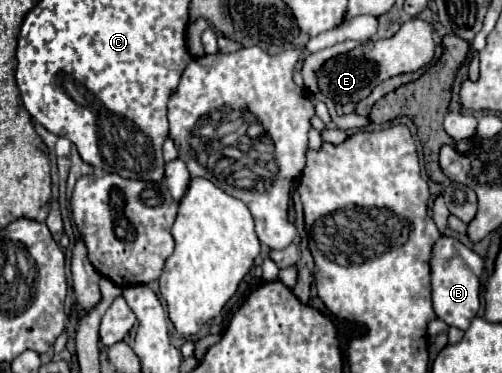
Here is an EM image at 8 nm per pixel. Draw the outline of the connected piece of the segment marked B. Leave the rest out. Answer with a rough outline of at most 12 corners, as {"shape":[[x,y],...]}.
{"shape":[[441,236],[433,248],[433,310],[467,330],[479,310],[483,260]]}

